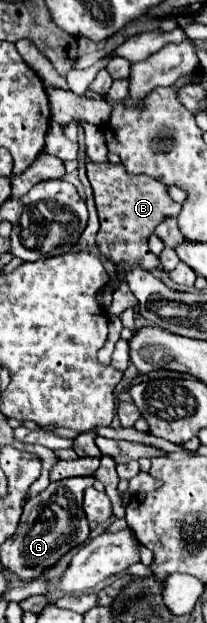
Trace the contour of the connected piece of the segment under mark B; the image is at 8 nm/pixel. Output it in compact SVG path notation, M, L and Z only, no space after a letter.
M89 157L87 177L93 187L95 205L101 221L101 229L97 233L99 251L117 267L157 269L159 259L149 251L149 237L165 217L177 217L181 213L181 205L169 197L167 185L151 179L149 175L129 175L121 163L95 163Z

